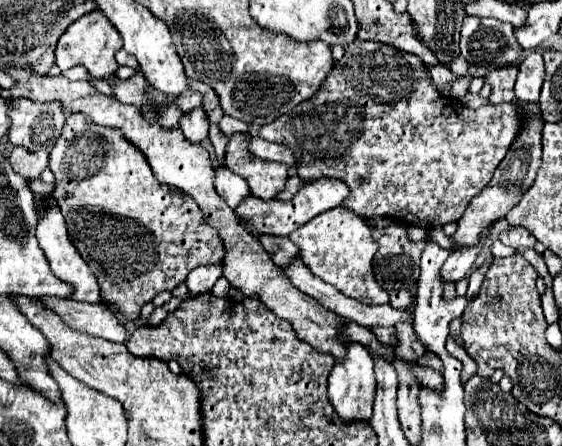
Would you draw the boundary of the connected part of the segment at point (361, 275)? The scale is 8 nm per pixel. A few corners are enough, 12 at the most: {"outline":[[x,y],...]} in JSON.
{"outline":[[337,206],[291,232],[323,282],[363,304],[389,302],[373,276],[365,218]]}

